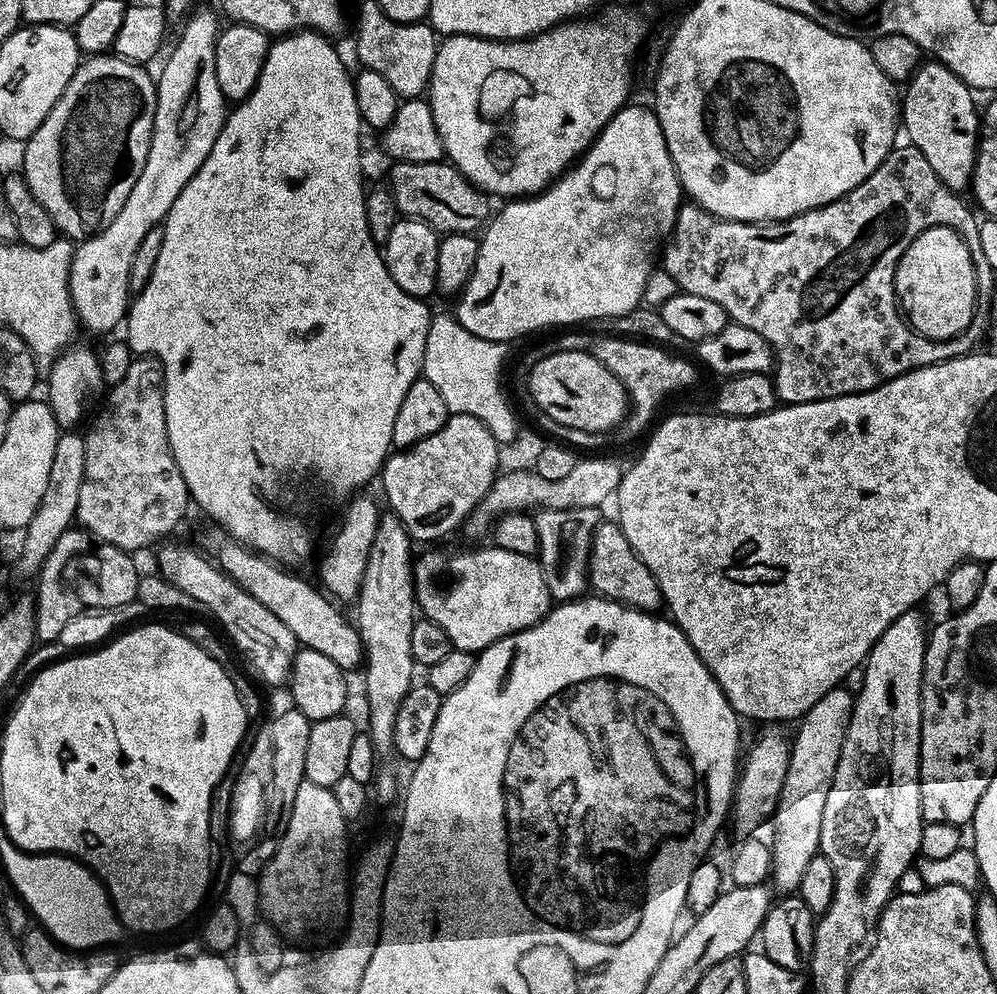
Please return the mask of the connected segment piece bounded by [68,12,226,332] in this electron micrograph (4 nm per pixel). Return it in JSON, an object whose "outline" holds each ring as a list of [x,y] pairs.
{"outline":[[[200,12],[189,15],[183,21],[184,29],[168,56],[160,76],[156,80],[156,113],[154,114],[154,130],[150,138],[150,154],[146,154],[146,166],[142,166],[142,174],[138,174],[138,182],[134,182],[134,190],[130,190],[130,198],[118,210],[116,217],[95,236],[79,241],[75,245],[70,266],[70,298],[72,308],[76,312],[79,327],[88,332],[108,332],[111,328],[121,327],[130,307],[128,279],[130,278],[130,262],[134,262],[134,254],[138,254],[138,246],[142,246],[142,238],[150,234],[150,230],[163,225],[168,216],[170,206],[174,206],[174,198],[182,194],[182,190],[194,178],[196,171],[206,162],[214,142],[218,138],[220,128],[226,119],[226,101],[218,86],[218,78],[214,70],[214,54],[216,53],[216,37],[222,24],[216,21],[212,12]]]}

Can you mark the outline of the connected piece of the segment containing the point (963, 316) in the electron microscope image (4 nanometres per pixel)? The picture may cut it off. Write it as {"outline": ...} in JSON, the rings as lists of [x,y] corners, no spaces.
{"outline":[[[924,228],[896,267],[896,303],[910,327],[927,340],[949,340],[965,332],[978,307],[974,262],[952,228]]]}

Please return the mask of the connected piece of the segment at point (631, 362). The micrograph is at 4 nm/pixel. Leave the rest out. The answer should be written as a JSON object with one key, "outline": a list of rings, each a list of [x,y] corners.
{"outline":[[[636,338],[616,339],[618,340],[597,339],[590,351],[602,361],[606,370],[610,370],[610,374],[614,374],[614,378],[618,378],[618,382],[622,382],[628,392],[628,414],[621,424],[616,425],[614,437],[620,444],[632,444],[653,427],[657,419],[656,411],[667,396],[684,392],[695,382],[697,365],[691,359],[683,360],[680,357],[682,355],[655,343],[641,342]]]}

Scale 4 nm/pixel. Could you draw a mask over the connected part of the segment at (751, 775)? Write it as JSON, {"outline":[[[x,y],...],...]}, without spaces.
{"outline":[[[772,726],[769,732],[764,732],[760,736],[760,741],[753,746],[752,749],[747,749],[746,755],[742,760],[742,771],[739,773],[736,785],[734,787],[734,799],[732,801],[730,820],[736,823],[736,828],[740,834],[752,834],[757,831],[756,827],[760,823],[767,821],[769,817],[776,811],[776,803],[778,798],[782,794],[782,782],[786,782],[786,770],[788,769],[788,763],[790,762],[790,754],[792,753],[790,747],[789,737],[783,736],[779,732],[779,727]]]}

